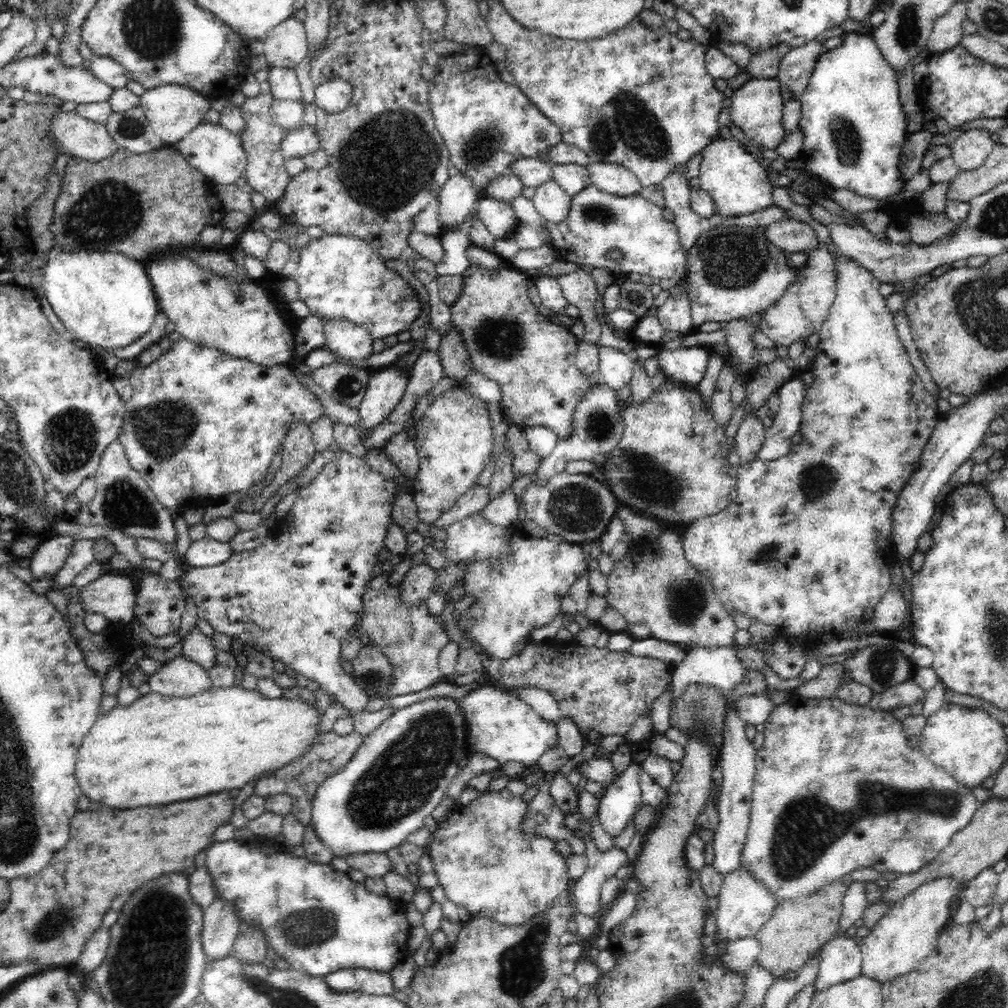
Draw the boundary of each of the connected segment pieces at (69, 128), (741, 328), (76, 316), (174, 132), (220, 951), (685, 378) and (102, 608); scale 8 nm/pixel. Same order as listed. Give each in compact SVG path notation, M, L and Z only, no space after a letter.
M59 108L54 114L54 122L52 122L50 132L54 133L56 142L60 146L60 150L68 156L76 159L84 159L90 162L98 162L110 158L116 150L119 149L118 143L111 138L105 124L88 120L80 116L75 110L65 112Z
M738 318L730 322L721 323L726 332L726 343L722 346L722 359L735 369L737 376L743 378L744 383L750 382L758 368L762 366L757 357L760 351L754 342L752 336L760 332L760 326L750 325L749 318Z
M60 250L49 258L43 267L41 288L44 296L53 308L54 314L62 320L66 335L74 341L82 341L92 347L102 349L125 348L132 345L150 331L154 318L158 314L159 304L143 261L134 260L118 252L100 252L99 250Z
M165 84L152 88L139 97L139 105L143 108L150 127L168 146L174 146L200 124L203 124L204 114L210 110L210 99L202 96L201 92L196 92L193 88L181 84Z
M216 896L214 902L203 910L202 947L206 963L221 960L233 953L240 928L233 902Z
M702 345L693 348L679 347L676 350L665 350L659 346L657 360L666 379L697 390L711 356L710 351Z
M106 573L79 588L84 611L102 614L108 624L133 625L136 596L135 581L122 574Z

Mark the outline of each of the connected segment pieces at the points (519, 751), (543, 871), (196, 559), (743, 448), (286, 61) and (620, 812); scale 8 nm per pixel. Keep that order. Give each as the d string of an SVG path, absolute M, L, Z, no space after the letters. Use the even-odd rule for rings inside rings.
M488 683L471 690L457 703L467 720L470 745L475 752L482 752L501 765L512 761L522 763L524 768L534 766L546 750L557 745L556 724L542 720L529 704L496 684Z
M506 787L497 792L486 790L470 804L456 806L450 818L433 828L432 842L425 849L432 859L438 883L444 887L446 898L466 908L471 919L485 916L500 924L518 926L552 908L567 890L571 880L567 858L556 850L557 842L546 836L527 834L522 829L528 808L522 796L514 795Z
M204 536L202 540L192 542L182 558L185 567L209 567L224 564L232 554L230 543Z
M749 411L740 423L734 441L735 450L740 457L739 465L744 465L752 460L758 459L758 450L762 448L765 440L765 426L756 419L756 411Z
M295 15L274 27L263 42L263 54L272 67L294 69L309 54L305 24Z
M632 762L601 796L599 820L612 839L621 835L633 820L639 808L640 794L640 764Z

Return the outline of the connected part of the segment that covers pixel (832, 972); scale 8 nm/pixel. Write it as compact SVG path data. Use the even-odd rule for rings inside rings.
M845 932L833 935L822 948L818 974L813 983L815 994L860 976L862 958L861 947L854 937L846 936Z

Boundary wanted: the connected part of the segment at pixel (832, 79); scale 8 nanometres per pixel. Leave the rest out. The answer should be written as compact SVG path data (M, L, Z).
M845 32L840 46L823 52L818 56L814 70L808 80L808 85L802 93L801 117L799 120L800 131L804 135L804 144L800 158L802 158L808 170L812 174L828 183L830 188L846 189L865 197L876 197L880 201L886 201L886 211L891 210L891 215L916 216L924 210L919 204L919 199L912 204L906 201L903 204L895 203L890 206L888 199L900 192L906 180L902 180L898 174L898 163L904 142L908 140L907 124L900 104L898 91L897 72L889 65L889 62L880 52L873 35Z

